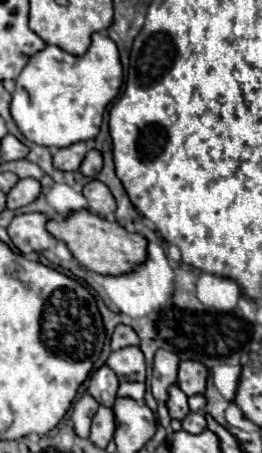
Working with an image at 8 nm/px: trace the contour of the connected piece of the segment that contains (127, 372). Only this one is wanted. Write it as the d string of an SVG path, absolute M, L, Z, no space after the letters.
M126 346L112 352L106 360L106 366L110 366L122 382L126 380L144 382L146 378L146 364L138 346Z

